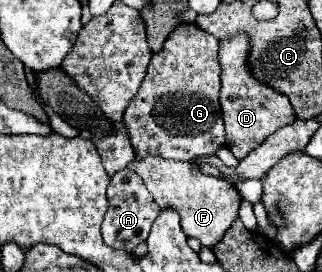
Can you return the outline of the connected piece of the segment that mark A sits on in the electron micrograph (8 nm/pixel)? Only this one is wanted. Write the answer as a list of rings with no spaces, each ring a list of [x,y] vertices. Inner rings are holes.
[[[126,168],[122,172],[116,172],[112,176],[110,186],[108,186],[108,202],[110,202],[110,208],[108,208],[108,212],[104,216],[104,222],[102,222],[104,244],[114,248],[114,250],[134,252],[134,248],[148,238],[150,226],[152,226],[154,218],[158,216],[160,206],[150,196],[142,178],[136,172],[132,172],[130,168]]]

